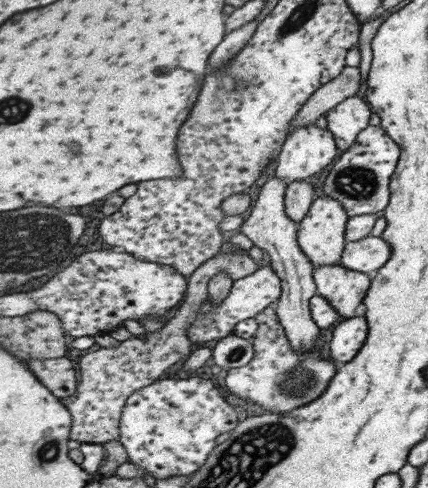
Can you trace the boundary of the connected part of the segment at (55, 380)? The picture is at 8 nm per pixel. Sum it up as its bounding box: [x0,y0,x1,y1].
[21,356,77,399]

